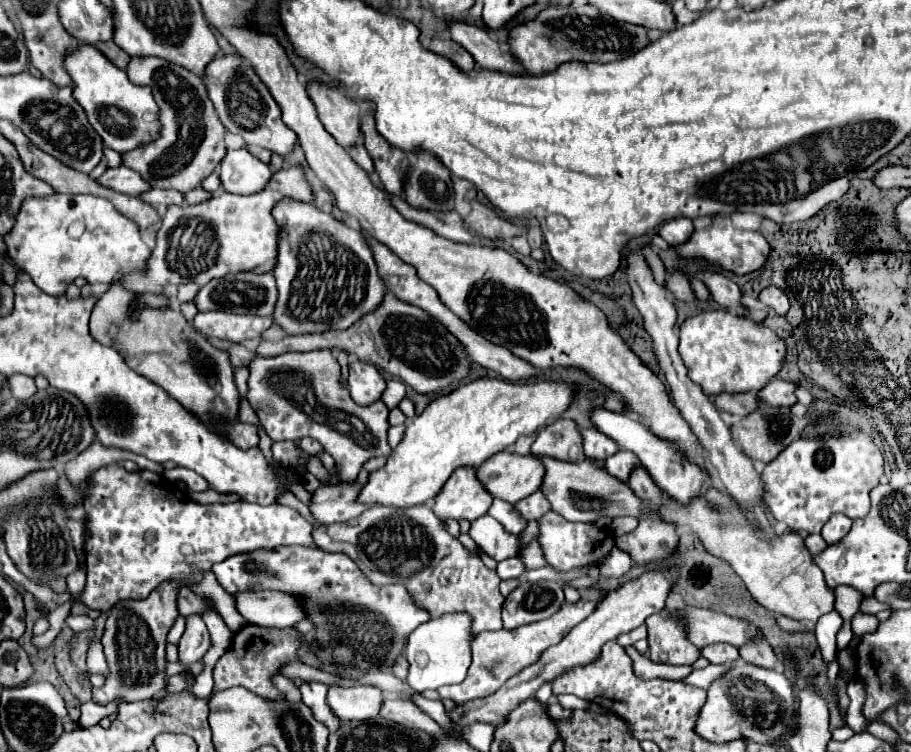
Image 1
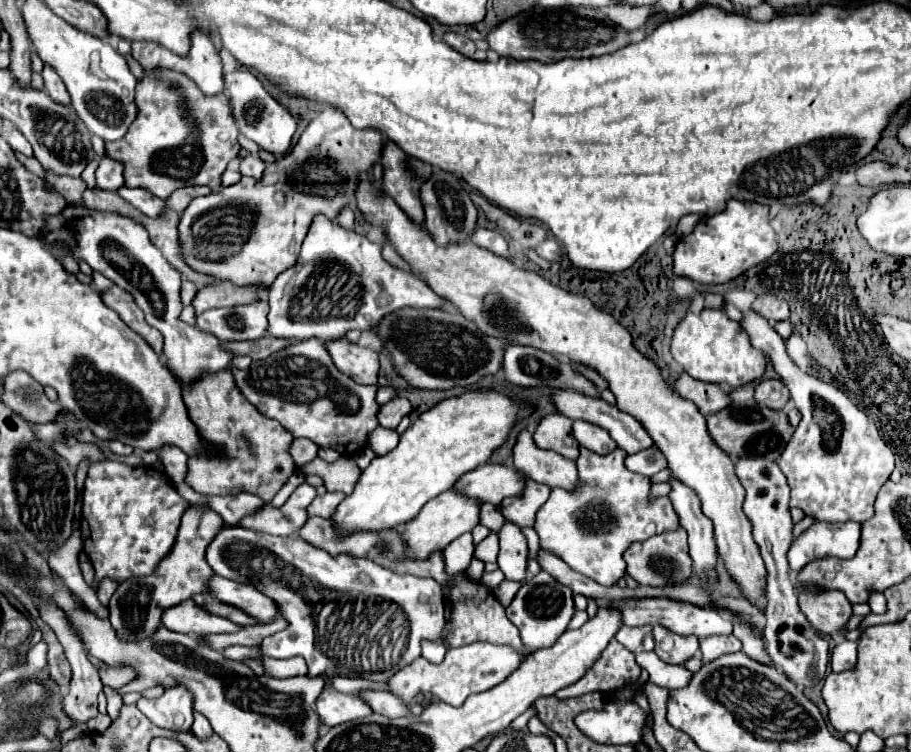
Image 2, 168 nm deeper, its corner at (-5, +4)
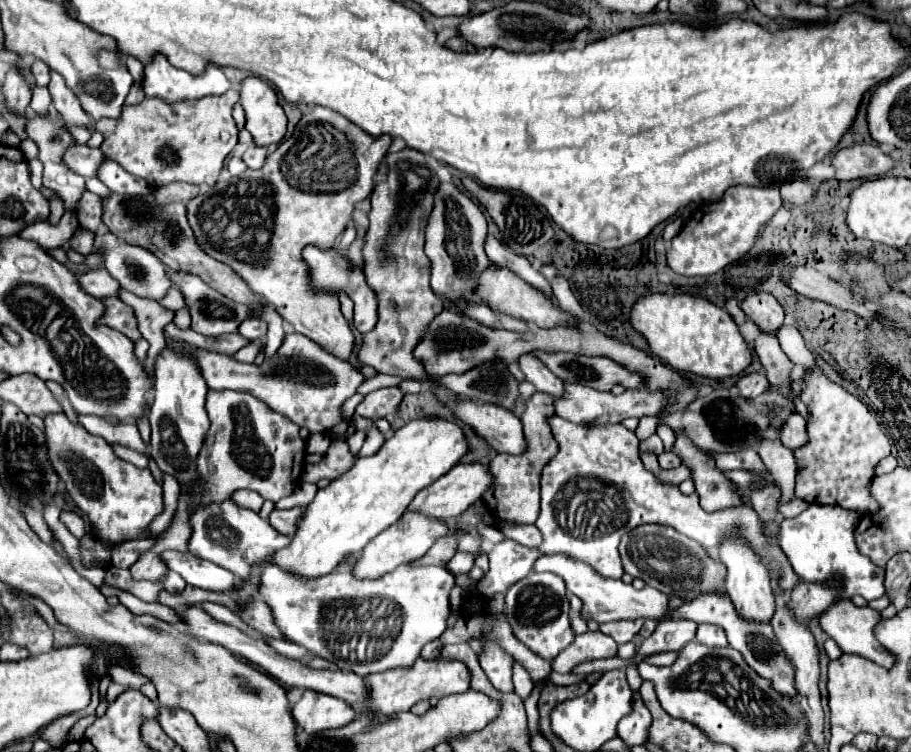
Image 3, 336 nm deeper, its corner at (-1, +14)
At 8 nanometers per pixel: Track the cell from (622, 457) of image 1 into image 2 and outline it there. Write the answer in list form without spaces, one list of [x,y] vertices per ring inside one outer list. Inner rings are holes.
[[[657,445],[651,447],[651,449],[643,449],[635,455],[629,455],[625,461],[627,461],[625,465],[627,465],[629,471],[643,473],[647,477],[651,477],[651,475],[655,475],[655,473],[659,473],[661,469],[667,467],[667,459]]]

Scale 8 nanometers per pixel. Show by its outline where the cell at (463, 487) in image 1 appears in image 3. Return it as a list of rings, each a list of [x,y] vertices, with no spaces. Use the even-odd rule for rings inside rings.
[[[409,511],[401,517],[401,521],[393,523],[391,527],[387,527],[383,533],[379,533],[373,541],[369,541],[369,545],[363,549],[363,553],[359,555],[353,575],[361,577],[361,579],[377,579],[383,577],[385,573],[397,569],[401,563],[411,563],[415,559],[421,559],[431,545],[449,533],[449,523],[445,519],[433,519],[433,517],[425,517],[417,511]]]

